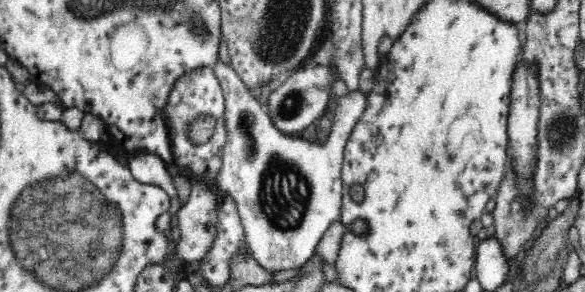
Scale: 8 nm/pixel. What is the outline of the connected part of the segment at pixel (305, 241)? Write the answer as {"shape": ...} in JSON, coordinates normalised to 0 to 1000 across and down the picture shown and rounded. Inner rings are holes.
{"shape":[[[374,205],[366,226],[366,250],[381,305],[385,339],[385,500],[374,589],[368,603],[369,651],[398,675],[415,771],[422,846],[450,921],[462,935],[477,935],[515,914],[538,870],[552,805],[585,743],[585,575],[591,493],[631,360],[631,318],[610,308],[585,329],[571,404],[573,438],[559,479],[547,493],[518,473],[494,469],[477,445],[463,411],[460,380],[443,349],[438,315],[421,295],[395,219]]]}

